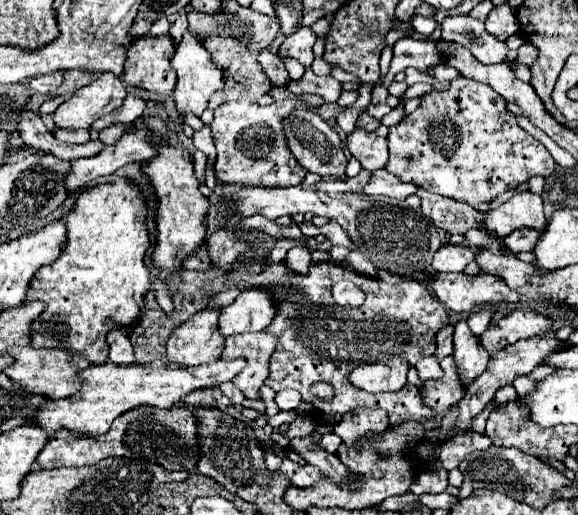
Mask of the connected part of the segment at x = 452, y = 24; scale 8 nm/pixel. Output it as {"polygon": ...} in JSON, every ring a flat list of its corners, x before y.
{"polygon":[[445,17,441,21,441,39,467,47,483,65,501,63,507,55,507,45,483,29,483,23,469,17]]}

